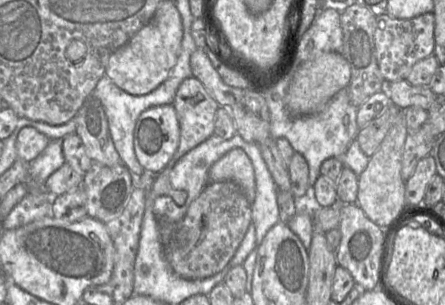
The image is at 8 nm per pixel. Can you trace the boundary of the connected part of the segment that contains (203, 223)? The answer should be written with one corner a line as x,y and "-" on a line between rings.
232,181
210,182
178,222
159,219
163,255
172,270
189,280
211,277
222,271
235,255
252,223
252,204

